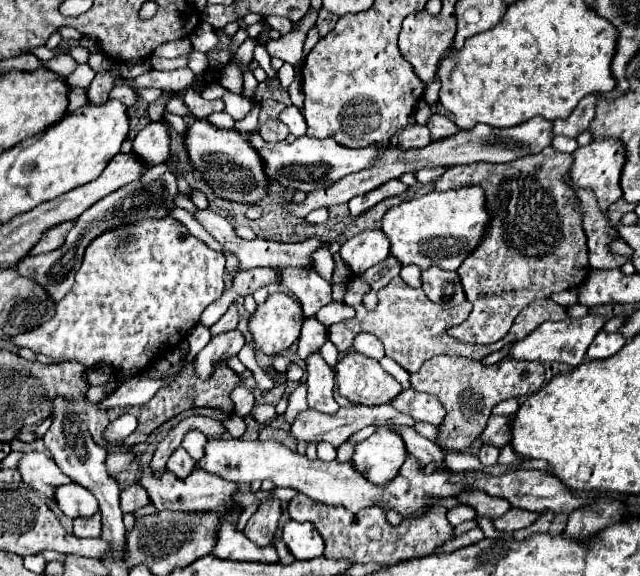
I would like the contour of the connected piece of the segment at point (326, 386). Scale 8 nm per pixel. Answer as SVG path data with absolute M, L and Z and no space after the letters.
M319 351L311 353L305 359L305 365L307 365L307 403L309 407L319 413L335 413L339 405L333 399L333 385L335 385L333 369L325 363Z

